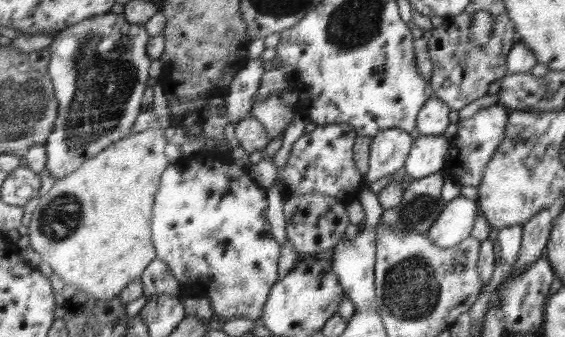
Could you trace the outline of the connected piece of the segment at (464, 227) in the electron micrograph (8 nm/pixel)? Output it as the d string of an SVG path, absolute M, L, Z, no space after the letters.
M458 196L447 202L438 219L428 228L426 236L442 249L454 248L470 235L476 219L476 200Z

